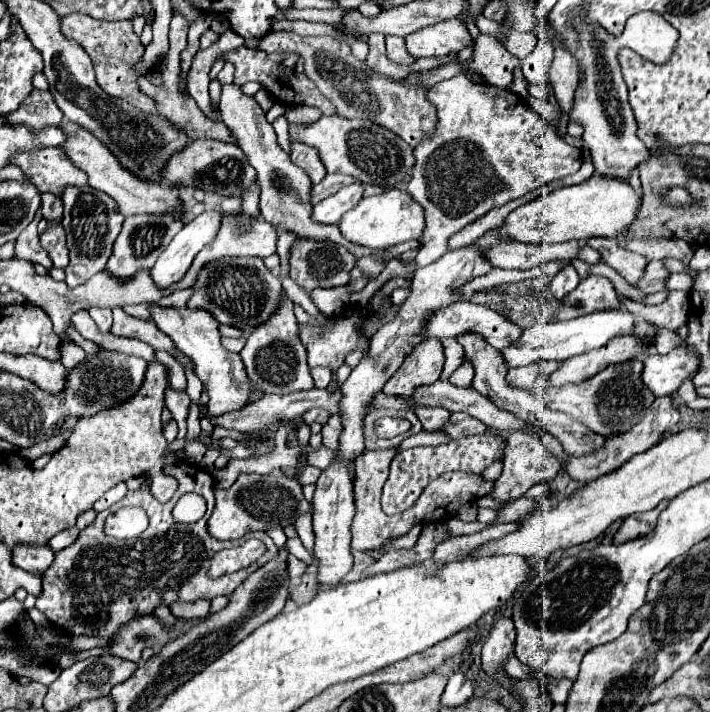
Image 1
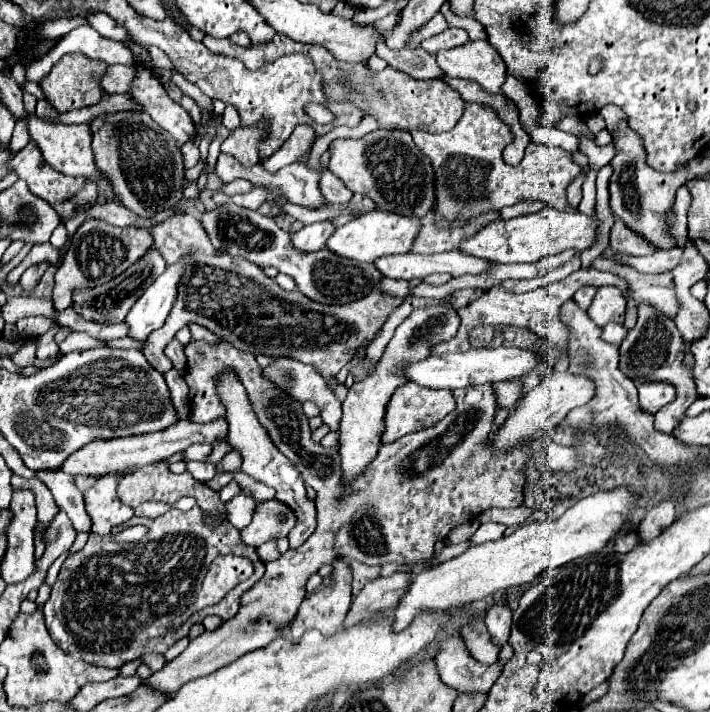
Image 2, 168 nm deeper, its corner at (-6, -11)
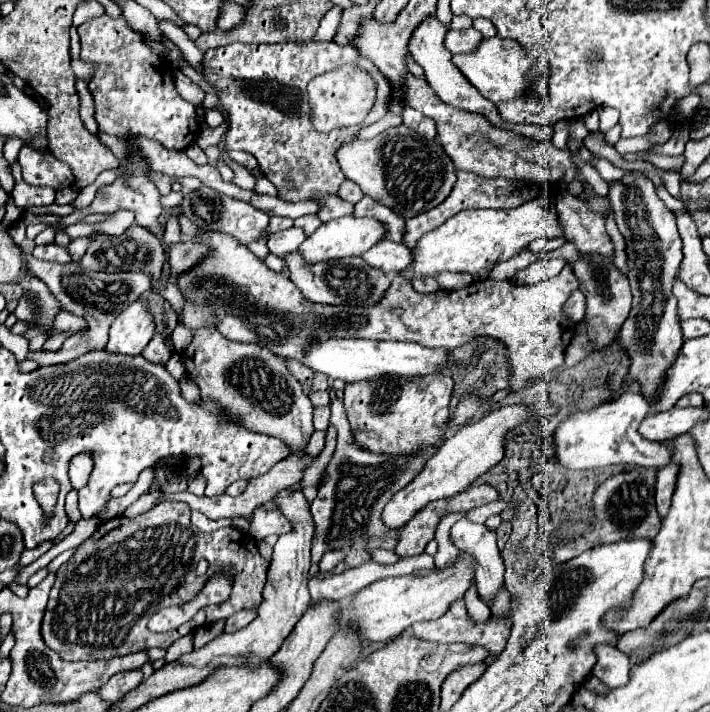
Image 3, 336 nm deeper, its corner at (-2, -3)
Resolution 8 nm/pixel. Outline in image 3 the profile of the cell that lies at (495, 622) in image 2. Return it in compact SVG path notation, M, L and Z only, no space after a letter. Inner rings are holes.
M463 518L457 524L453 524L451 540L459 550L471 552L471 556L475 556L479 564L477 592L483 602L491 604L505 584L505 566L495 542L495 532L489 530L485 524L473 524Z

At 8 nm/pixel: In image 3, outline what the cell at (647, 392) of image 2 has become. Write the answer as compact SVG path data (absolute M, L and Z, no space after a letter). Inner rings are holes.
M627 388L621 396L601 404L595 410L577 412L569 416L555 428L555 434L553 434L557 460L571 470L599 468L599 466L611 466L611 464L637 464L645 468L667 466L671 458L671 450L663 446L662 442L645 440L637 432L639 424L649 414L649 410L651 406L639 390Z

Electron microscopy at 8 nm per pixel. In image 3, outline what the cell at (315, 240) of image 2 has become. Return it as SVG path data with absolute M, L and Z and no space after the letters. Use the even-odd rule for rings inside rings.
M287 228L283 232L275 232L271 234L271 238L267 240L267 246L269 246L269 252L275 254L275 256L283 256L283 254L289 254L289 252L295 252L299 250L299 246L303 244L305 240L305 232L303 228Z

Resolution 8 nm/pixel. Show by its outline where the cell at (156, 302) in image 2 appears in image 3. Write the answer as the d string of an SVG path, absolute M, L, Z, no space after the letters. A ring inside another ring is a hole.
M141 296L129 304L113 322L109 330L107 350L121 354L141 354L155 332L153 314L147 300Z

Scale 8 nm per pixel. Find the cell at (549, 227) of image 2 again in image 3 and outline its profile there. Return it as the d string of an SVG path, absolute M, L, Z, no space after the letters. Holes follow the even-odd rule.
M554 197L549 202L541 198L529 200L511 210L463 210L419 240L413 248L415 262L403 270L403 276L411 280L415 276L435 276L441 270L449 270L469 272L475 280L485 280L493 266L513 258L533 240L559 236L563 236L563 226L557 218Z

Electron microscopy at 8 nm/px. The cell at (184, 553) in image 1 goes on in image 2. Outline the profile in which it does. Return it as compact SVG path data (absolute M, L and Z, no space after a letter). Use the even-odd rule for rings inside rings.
M197 506L191 512L171 508L155 520L133 516L119 528L129 528L135 524L143 524L149 530L141 540L113 542L111 534L89 534L83 550L71 554L61 566L43 614L55 644L59 644L59 648L69 652L73 658L97 666L121 668L123 664L149 652L165 654L169 646L189 634L189 626L201 622L205 616L219 614L221 620L233 618L239 610L243 592L255 586L265 572L265 564L257 556L257 550L239 540L239 530L231 526L229 520L223 520L223 524L217 528L207 528ZM219 554L237 554L249 558L255 562L253 576L233 588L219 604L193 614L175 634L165 632L167 622L177 614L183 614L185 608L195 600L207 566Z

